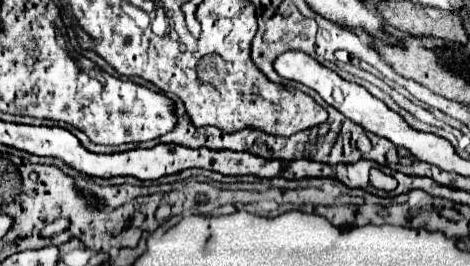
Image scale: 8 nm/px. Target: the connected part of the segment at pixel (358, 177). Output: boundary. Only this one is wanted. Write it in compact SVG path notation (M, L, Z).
M366 160L344 166L344 184L348 188L362 188L362 190L372 192L374 188L370 186L370 170L374 166L376 166L374 162L366 162Z

